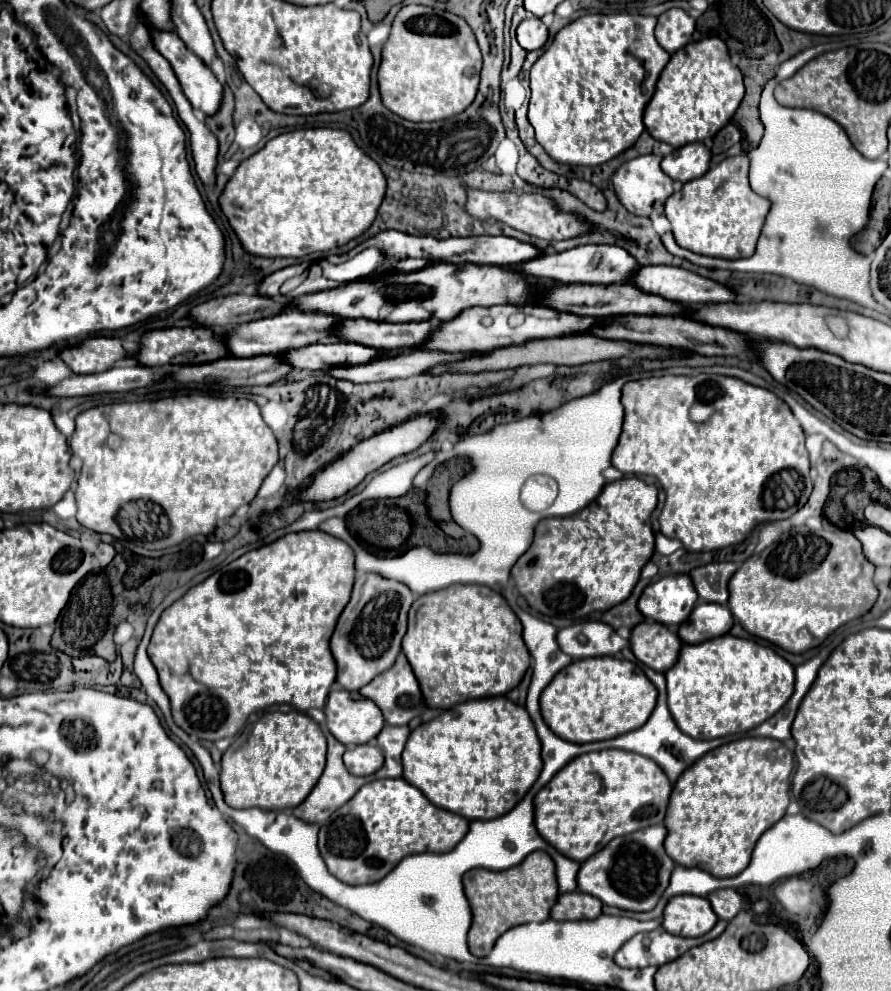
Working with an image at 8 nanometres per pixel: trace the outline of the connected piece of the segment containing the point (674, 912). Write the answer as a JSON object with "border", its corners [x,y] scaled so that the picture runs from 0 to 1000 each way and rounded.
{"border":[[[771,902],[771,904],[755,904],[749,910],[742,934],[753,942],[782,947],[796,940],[805,928],[807,926],[802,924],[793,906]]]}

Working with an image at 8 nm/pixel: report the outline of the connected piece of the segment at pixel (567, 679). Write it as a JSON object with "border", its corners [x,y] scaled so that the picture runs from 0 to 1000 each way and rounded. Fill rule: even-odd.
{"border":[[[672,662],[643,666],[607,698],[612,731],[632,747],[657,751],[692,745],[719,735],[737,708],[737,696],[722,676],[700,664]]]}

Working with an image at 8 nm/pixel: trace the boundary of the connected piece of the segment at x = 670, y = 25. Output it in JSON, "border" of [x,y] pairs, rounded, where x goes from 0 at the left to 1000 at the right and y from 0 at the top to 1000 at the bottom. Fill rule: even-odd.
{"border":[[[753,8],[740,16],[735,38],[751,52],[760,52],[776,40],[780,30],[780,20],[764,8]]]}

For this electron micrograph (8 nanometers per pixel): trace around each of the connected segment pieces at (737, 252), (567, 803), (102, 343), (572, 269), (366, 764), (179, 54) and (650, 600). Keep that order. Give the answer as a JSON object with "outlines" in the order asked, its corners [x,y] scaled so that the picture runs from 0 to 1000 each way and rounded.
{"outlines":[[[[836,155],[814,159],[796,170],[791,178],[769,184],[762,194],[753,196],[746,204],[746,218],[764,250],[807,260],[838,260],[847,254],[852,234],[863,214],[863,202],[843,192],[838,172],[841,161]]],[[[699,757],[659,759],[634,771],[600,803],[600,834],[630,862],[657,870],[686,846],[742,831],[753,789],[731,767]]],[[[98,341],[89,349],[68,353],[66,359],[84,377],[109,377],[143,361],[143,355],[131,341]]],[[[668,246],[668,248],[648,248],[643,252],[634,252],[627,256],[607,256],[600,262],[587,266],[589,274],[596,274],[603,283],[625,283],[632,287],[701,287],[708,285],[710,279],[717,274],[717,264],[697,248],[684,246]]],[[[421,751],[396,753],[385,763],[387,775],[398,783],[416,783],[430,773],[430,759]]],[[[169,30],[169,40],[172,40],[174,50],[192,65],[192,69],[199,75],[203,89],[205,89],[210,101],[217,105],[217,109],[230,113],[232,117],[244,115],[250,105],[250,85],[244,81],[239,71],[228,61],[223,61],[217,52],[212,52],[212,48],[205,44],[205,40],[201,40],[201,36],[194,30],[192,32],[190,30]]],[[[753,579],[728,589],[719,603],[717,616],[724,624],[742,630],[764,630],[780,614],[782,601],[771,579]]]]}

